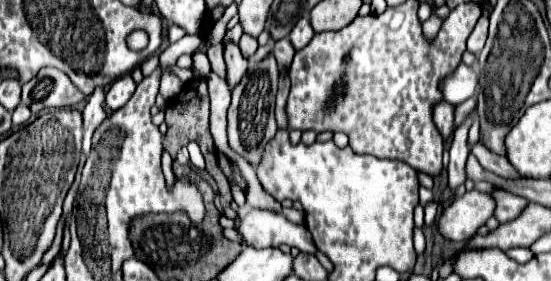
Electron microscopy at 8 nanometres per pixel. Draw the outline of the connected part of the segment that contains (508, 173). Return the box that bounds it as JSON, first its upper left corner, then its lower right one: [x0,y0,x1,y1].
[470,140,520,178]

